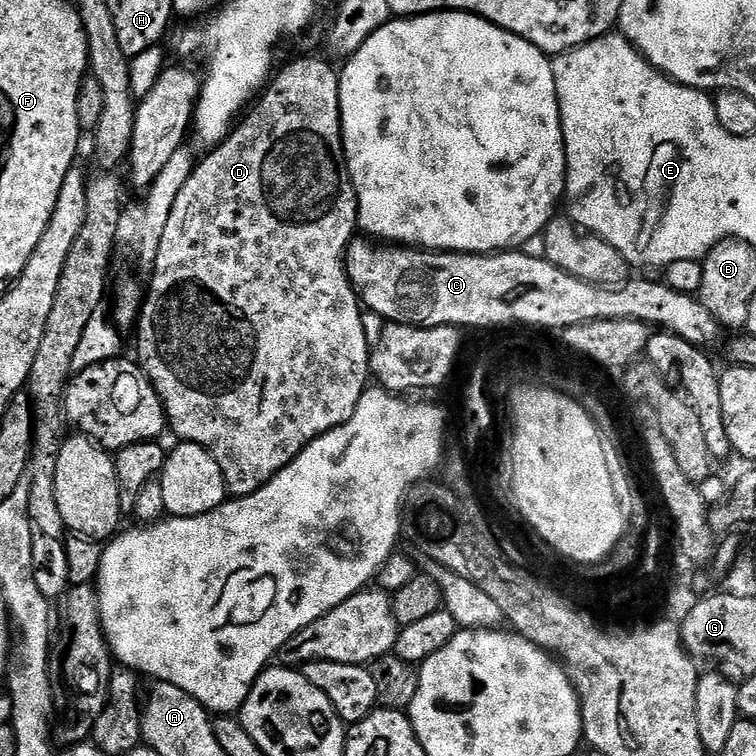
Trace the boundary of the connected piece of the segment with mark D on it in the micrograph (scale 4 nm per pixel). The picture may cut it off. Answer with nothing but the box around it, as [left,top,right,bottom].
[135,56,370,498]

